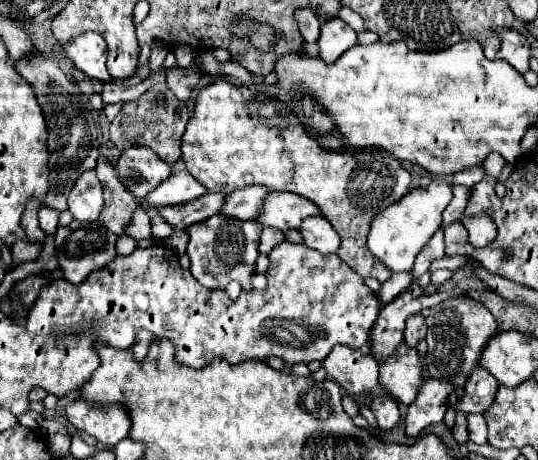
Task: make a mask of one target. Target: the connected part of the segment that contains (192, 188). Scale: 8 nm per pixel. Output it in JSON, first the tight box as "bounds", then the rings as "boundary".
{"bounds":[140,158,206,210],"boundary":[[[180,158],[173,166],[170,178],[166,178],[150,194],[140,198],[140,206],[158,210],[162,206],[178,206],[184,202],[192,202],[202,194],[206,194],[206,188],[188,172]]]}

